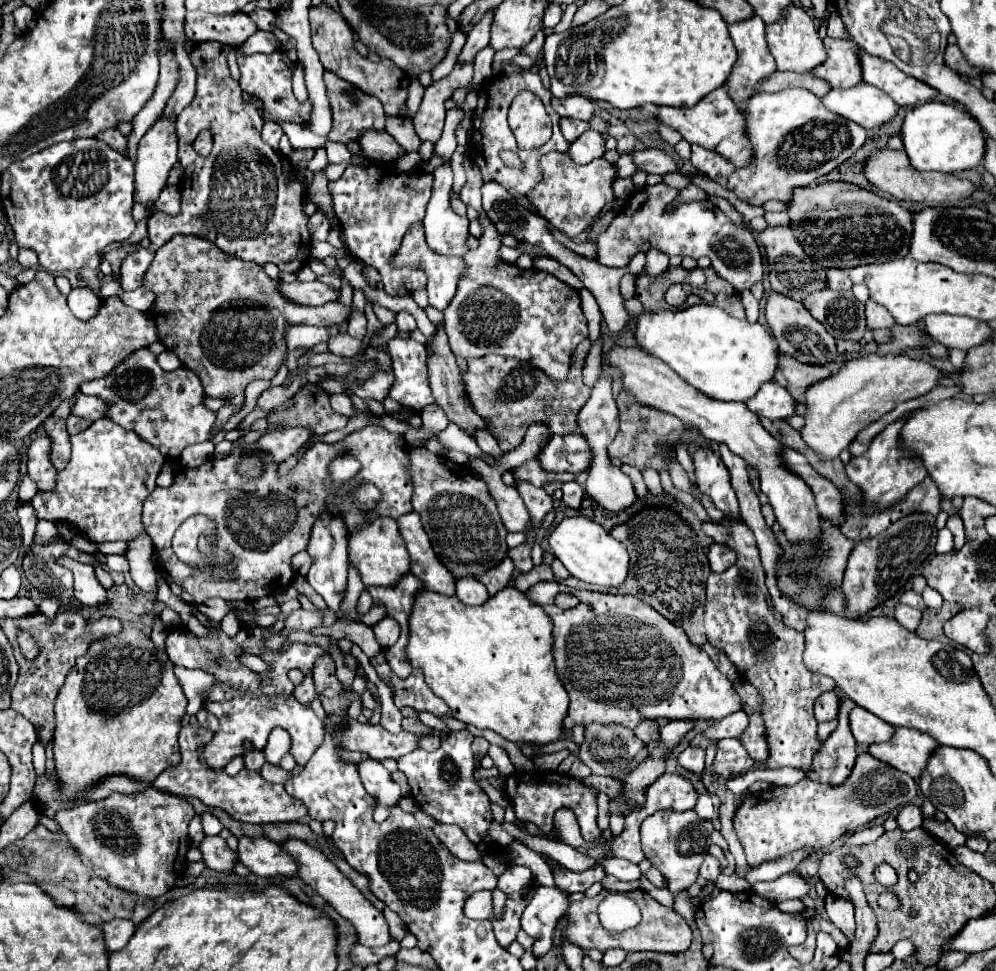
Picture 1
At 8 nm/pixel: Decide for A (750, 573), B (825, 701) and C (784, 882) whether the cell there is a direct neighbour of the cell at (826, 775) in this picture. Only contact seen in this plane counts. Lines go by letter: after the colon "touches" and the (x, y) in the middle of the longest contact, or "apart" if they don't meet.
A: touches (813, 758)
B: touches (839, 705)
C: apart

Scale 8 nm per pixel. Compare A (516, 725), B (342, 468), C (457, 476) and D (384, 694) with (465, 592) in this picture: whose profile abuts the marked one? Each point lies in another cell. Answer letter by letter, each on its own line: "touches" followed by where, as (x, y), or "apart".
A: touches (471, 605)
B: apart
C: touches (468, 576)
D: apart

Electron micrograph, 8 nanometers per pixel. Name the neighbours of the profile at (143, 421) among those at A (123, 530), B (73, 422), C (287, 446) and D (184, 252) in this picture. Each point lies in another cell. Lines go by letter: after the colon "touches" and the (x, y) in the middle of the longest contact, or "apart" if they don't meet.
A: touches (139, 437)
B: apart
C: apart
D: touches (197, 377)

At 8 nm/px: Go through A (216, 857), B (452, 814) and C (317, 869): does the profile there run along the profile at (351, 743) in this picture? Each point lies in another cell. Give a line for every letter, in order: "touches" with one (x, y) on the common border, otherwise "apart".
A: apart
B: touches (407, 753)
C: apart

